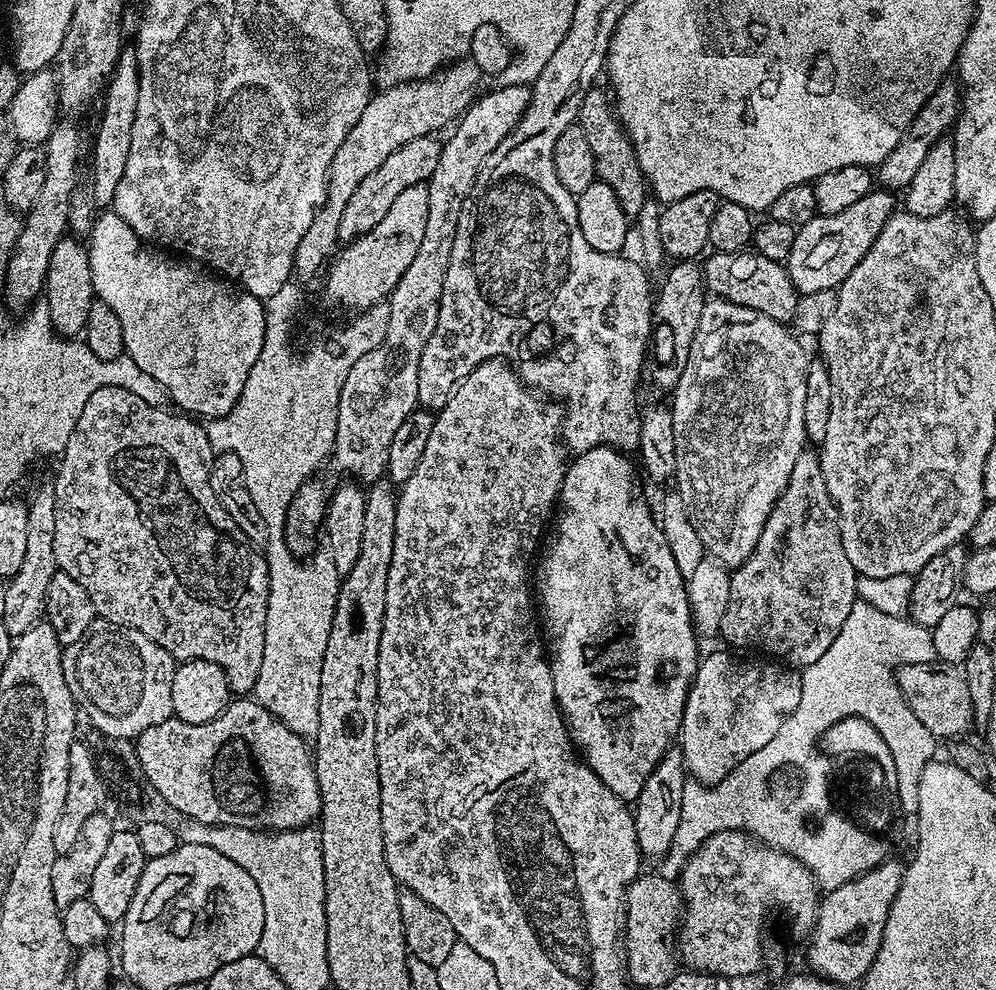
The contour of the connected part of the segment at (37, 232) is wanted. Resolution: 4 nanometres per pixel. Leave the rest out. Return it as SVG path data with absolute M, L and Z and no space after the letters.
M57 123L48 143L43 145L43 150L46 178L42 178L42 186L38 198L34 198L34 206L30 206L30 210L23 217L12 257L8 259L8 269L2 278L4 284L2 304L12 314L27 313L32 305L41 299L50 266L50 254L54 254L54 246L58 246L58 242L65 239L69 231L68 205L78 192L76 171L80 168L79 134L68 124Z

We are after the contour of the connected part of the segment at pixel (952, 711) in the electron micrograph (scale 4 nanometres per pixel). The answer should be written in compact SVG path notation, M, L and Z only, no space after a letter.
M940 662L930 664L902 664L894 672L896 684L900 687L900 693L904 695L904 700L914 710L914 718L926 726L926 730L936 737L937 741L952 742L963 737L967 728L973 727L972 707L970 706L970 692L966 686L963 675L955 667L945 666Z

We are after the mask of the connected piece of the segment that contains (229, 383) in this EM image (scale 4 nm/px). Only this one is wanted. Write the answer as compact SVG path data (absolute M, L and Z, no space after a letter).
M114 210L101 211L93 220L91 233L86 240L86 247L90 258L90 274L92 275L92 290L95 299L106 302L106 306L110 306L110 310L114 310L114 314L118 314L118 322L122 322L122 338L126 355L134 362L138 362L138 366L142 370L146 370L146 374L150 374L150 378L154 378L163 386L167 399L173 400L177 404L173 404L177 409L188 414L195 414L200 418L225 416L238 402L238 398L242 394L242 386L246 386L246 378L250 378L250 370L254 370L254 362L258 362L258 354L262 354L264 335L266 334L264 301L195 263L185 262L175 255L165 254L163 251L149 246Z

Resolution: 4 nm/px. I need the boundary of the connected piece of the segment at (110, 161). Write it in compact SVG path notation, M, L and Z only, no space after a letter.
M121 47L116 68L102 93L104 109L100 112L100 125L97 126L96 137L92 140L91 199L97 205L104 204L100 206L111 205L118 190L118 182L122 182L122 174L126 174L126 158L130 158L130 138L134 138L134 114L138 112L139 81L140 71L135 47Z

